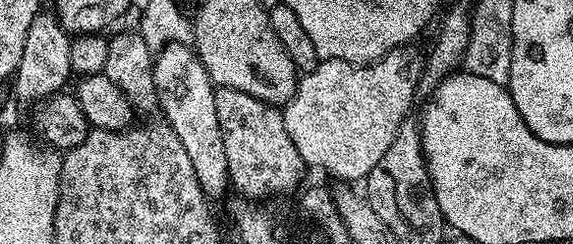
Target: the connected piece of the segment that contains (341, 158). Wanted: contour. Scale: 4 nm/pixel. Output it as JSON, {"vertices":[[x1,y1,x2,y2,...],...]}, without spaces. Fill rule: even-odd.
{"vertices":[[413,45,409,46,400,46,397,50,389,50,388,53,386,53,382,58,378,59,377,62,367,62,365,64,355,64,352,62,345,62,344,60,332,60,331,58,319,61,318,67,315,68,312,72,308,72,307,74,302,74,301,77,298,79,298,87,296,88,296,92,294,93,291,98,288,99,288,101,285,104,284,109,282,110,282,115,284,116,284,128,288,128,288,136,292,136,292,144,296,144,296,152,300,152,300,156,302,157,303,162,306,163,307,167,313,168,314,166,318,170,323,170,326,174,331,174,332,177,338,178,334,180,341,180,343,183,346,184,354,184,354,181,365,179,367,174,370,174,372,172,372,168,376,168,376,164,380,160,380,156,384,156,384,152,388,152,388,148,392,144,392,140,396,140,396,132,400,128,400,124,402,122,407,121,408,115,406,114,410,110,410,105,414,102,414,93,419,93,420,90,420,83,422,80,422,72,424,69,424,54,423,51,414,50,415,47]]}

